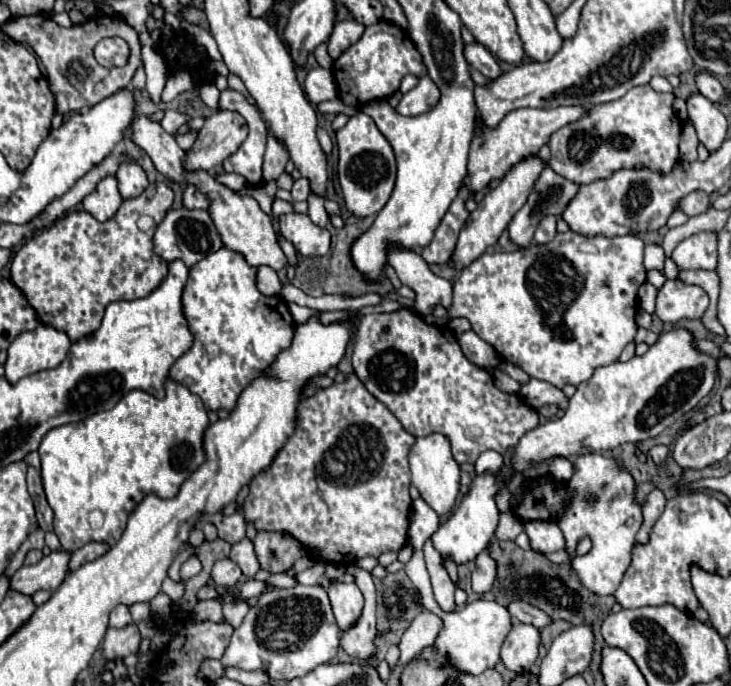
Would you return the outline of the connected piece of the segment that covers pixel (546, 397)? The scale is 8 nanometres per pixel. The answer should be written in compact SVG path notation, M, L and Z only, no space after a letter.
M530 377L528 385L522 385L522 387L520 387L520 397L522 397L522 395L524 395L524 401L526 401L528 405L532 405L534 409L544 407L544 405L550 405L550 403L560 405L562 409L568 407L568 399L564 397L564 393L562 393L558 387L554 387L554 385L548 383L548 381L534 379L534 377Z

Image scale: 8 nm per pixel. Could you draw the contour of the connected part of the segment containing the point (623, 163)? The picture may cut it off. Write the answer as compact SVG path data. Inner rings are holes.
M650 85L634 87L630 89L622 99L602 103L602 105L592 105L580 121L572 121L564 127L560 127L556 133L552 133L548 145L552 149L552 159L550 167L574 181L574 183L590 183L600 177L610 177L618 169L630 169L630 167L650 167L660 173L670 173L670 169L678 163L680 153L678 153L678 141L680 141L680 119L676 117L672 109L674 93L658 93Z

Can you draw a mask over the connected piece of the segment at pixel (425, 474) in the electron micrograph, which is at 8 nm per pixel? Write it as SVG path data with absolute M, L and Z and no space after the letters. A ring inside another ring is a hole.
M430 433L428 437L416 437L410 449L410 471L412 471L412 485L420 491L422 499L438 513L448 513L458 497L460 489L460 465L454 461L448 437L442 433Z

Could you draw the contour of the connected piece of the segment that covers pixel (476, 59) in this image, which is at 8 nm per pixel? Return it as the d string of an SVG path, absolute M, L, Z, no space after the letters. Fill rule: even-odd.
M476 41L468 43L464 47L464 57L466 57L466 61L468 61L470 67L478 69L488 79L496 79L502 73L502 69L500 69L498 61L494 59L494 55L484 45L480 45Z

